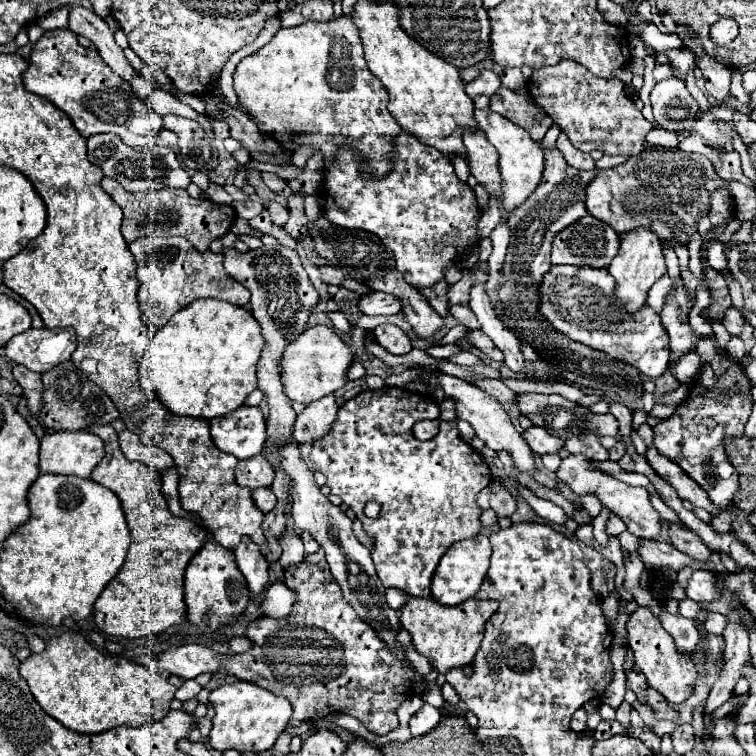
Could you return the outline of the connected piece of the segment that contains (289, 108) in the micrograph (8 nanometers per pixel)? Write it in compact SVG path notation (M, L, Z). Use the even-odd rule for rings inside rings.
M351 18L281 28L263 48L237 64L233 88L239 106L255 120L257 128L275 136L287 152L293 152L297 142L283 140L285 136L312 136L303 144L323 152L325 170L339 146L349 146L363 156L365 172L361 174L365 178L383 178L393 168L393 138L401 128L387 110L387 90L367 68L359 30Z

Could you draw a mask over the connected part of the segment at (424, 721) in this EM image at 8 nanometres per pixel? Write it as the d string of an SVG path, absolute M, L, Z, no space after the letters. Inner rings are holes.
M423 704L421 710L417 710L411 718L411 734L413 736L421 736L431 732L437 724L441 722L441 710L431 706L431 704Z

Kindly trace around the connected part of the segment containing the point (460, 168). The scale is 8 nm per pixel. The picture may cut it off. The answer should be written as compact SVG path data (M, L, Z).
M455 156L452 158L452 163L457 177L461 181L466 182L471 174L467 161L464 158L461 158L461 156Z

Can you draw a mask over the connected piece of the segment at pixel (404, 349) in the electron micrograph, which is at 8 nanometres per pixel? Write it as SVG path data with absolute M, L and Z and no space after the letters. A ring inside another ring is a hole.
M379 326L375 330L375 340L391 354L407 354L413 348L407 334L397 326Z

